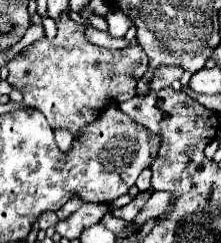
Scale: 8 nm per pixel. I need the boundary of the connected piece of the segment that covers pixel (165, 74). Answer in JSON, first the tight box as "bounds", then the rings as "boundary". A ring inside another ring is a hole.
{"bounds":[150,66,182,90],"boundary":[[[170,66],[170,68],[162,68],[156,72],[154,80],[150,82],[150,88],[152,90],[162,90],[162,88],[168,88],[174,80],[180,80],[182,76],[182,68],[176,68],[176,66]]]}

